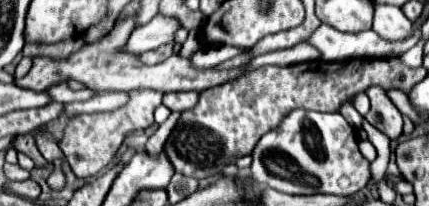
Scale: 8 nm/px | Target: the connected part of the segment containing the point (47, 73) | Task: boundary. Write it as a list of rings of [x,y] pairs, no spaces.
[[[132,18],[118,22],[110,34],[106,34],[102,40],[94,42],[94,44],[86,44],[82,50],[78,50],[76,54],[72,54],[70,58],[64,60],[50,60],[50,58],[34,58],[34,66],[30,68],[30,72],[20,78],[20,88],[32,88],[34,92],[44,92],[54,84],[60,82],[68,82],[68,80],[78,80],[84,86],[88,86],[90,90],[160,90],[160,92],[182,92],[182,90],[196,90],[202,92],[206,88],[224,84],[224,82],[232,82],[238,76],[244,74],[244,66],[234,68],[234,70],[198,70],[190,64],[188,58],[180,58],[178,54],[170,56],[168,60],[164,60],[162,64],[156,66],[146,66],[142,64],[142,60],[138,56],[128,56],[128,52],[122,52],[120,48],[128,42],[130,32],[136,28],[136,22]]]

